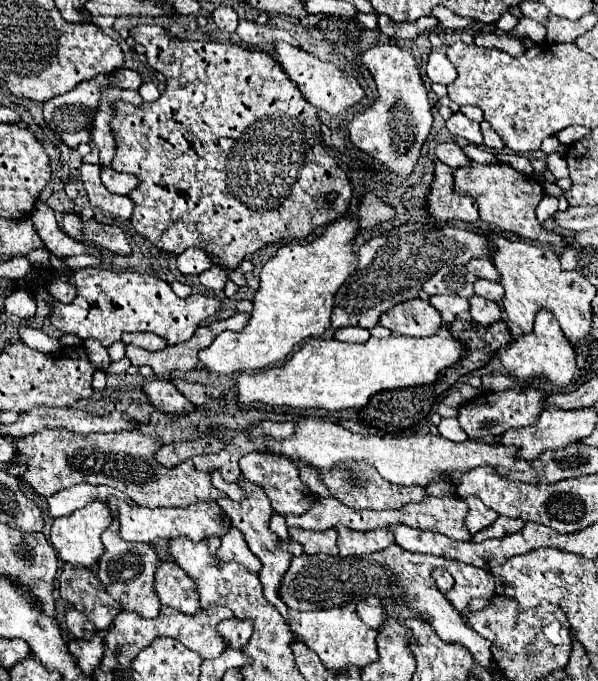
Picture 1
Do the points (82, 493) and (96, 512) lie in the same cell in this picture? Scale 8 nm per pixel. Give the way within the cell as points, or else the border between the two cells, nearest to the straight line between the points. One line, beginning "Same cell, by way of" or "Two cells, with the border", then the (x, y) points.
Two cells, with the border (55, 519), (70, 516), (75, 510), (85, 507), (87, 504), (90, 504), (94, 501), (105, 503)

